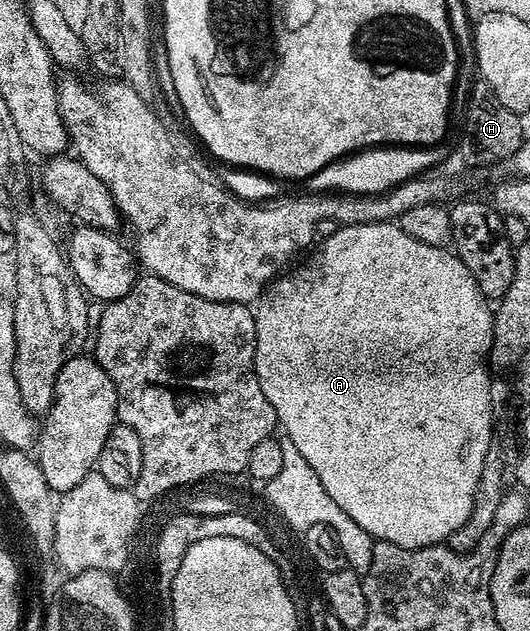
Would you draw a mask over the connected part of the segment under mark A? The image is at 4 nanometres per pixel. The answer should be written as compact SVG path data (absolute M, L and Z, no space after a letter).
M382 221L381 223L341 225L339 231L334 232L329 238L320 240L318 247L319 250L304 265L296 264L294 268L287 271L292 271L292 273L284 272L282 275L276 276L257 302L257 308L254 310L255 374L261 383L261 391L265 391L265 399L269 399L269 403L273 403L278 428L287 432L284 433L286 440L291 441L293 447L297 447L297 451L301 451L301 455L305 455L309 467L313 467L313 471L317 471L317 479L321 479L321 487L325 487L325 491L329 491L333 503L337 503L337 507L341 507L341 511L345 511L345 515L349 515L349 519L353 519L353 523L357 523L357 527L365 527L365 531L369 531L369 535L376 541L388 541L397 547L405 547L406 549L420 549L446 542L451 539L447 537L453 536L470 519L471 512L475 509L475 492L478 491L479 480L483 477L483 464L486 461L488 464L489 454L493 449L491 443L491 395L493 392L491 376L493 373L489 368L491 344L493 343L493 323L495 322L492 306L487 298L481 295L479 284L473 279L469 267L465 267L465 263L461 263L461 259L455 256L450 248L438 249L437 247L429 247L429 243L417 243L417 239L413 239L413 235L405 235L405 231L401 231L398 224Z

